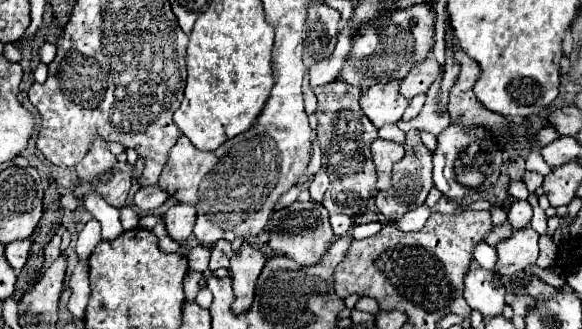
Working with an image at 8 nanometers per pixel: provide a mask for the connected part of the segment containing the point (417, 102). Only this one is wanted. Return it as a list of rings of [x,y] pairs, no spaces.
[[[416,95],[416,97],[410,101],[410,105],[408,105],[408,109],[406,109],[402,121],[412,121],[412,119],[422,111],[424,101],[426,101],[426,95]]]

